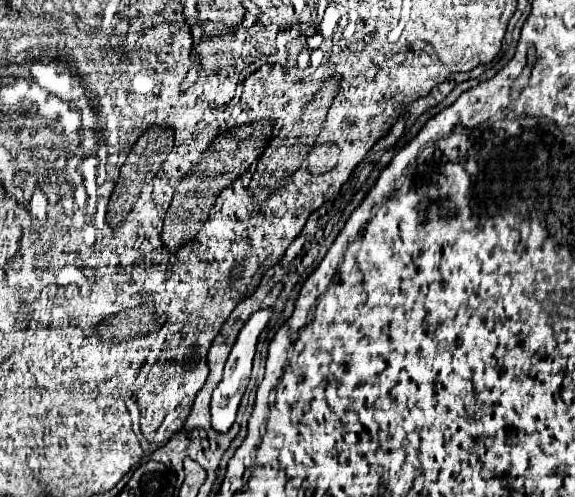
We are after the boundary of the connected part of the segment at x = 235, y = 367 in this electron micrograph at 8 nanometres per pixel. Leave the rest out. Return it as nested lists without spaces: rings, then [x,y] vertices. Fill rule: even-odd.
[[[259,309],[257,313],[253,313],[241,327],[239,335],[237,335],[237,341],[229,353],[229,359],[225,363],[225,373],[223,373],[223,379],[219,381],[219,385],[215,387],[213,391],[213,397],[211,397],[211,427],[219,433],[227,433],[231,427],[233,427],[233,421],[235,421],[235,415],[237,415],[237,407],[239,407],[239,401],[245,393],[245,387],[249,383],[249,375],[251,375],[251,365],[253,365],[253,355],[255,355],[255,347],[257,347],[257,339],[261,335],[261,331],[265,329],[269,317],[271,317],[273,309]]]

